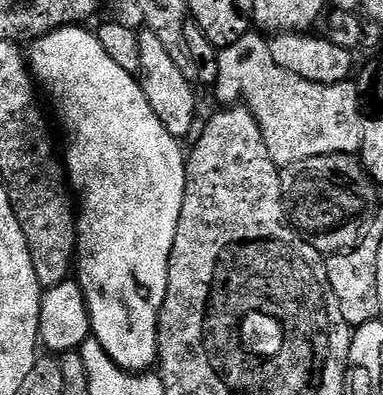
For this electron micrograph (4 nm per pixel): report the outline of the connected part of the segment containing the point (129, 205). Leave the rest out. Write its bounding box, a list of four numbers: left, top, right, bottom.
[30,25,186,372]

